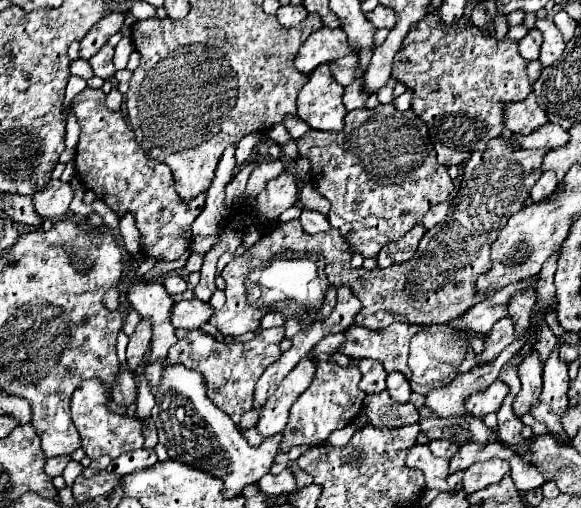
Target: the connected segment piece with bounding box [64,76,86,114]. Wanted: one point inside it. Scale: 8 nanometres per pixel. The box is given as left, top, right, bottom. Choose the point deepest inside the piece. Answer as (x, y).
(76, 85)

